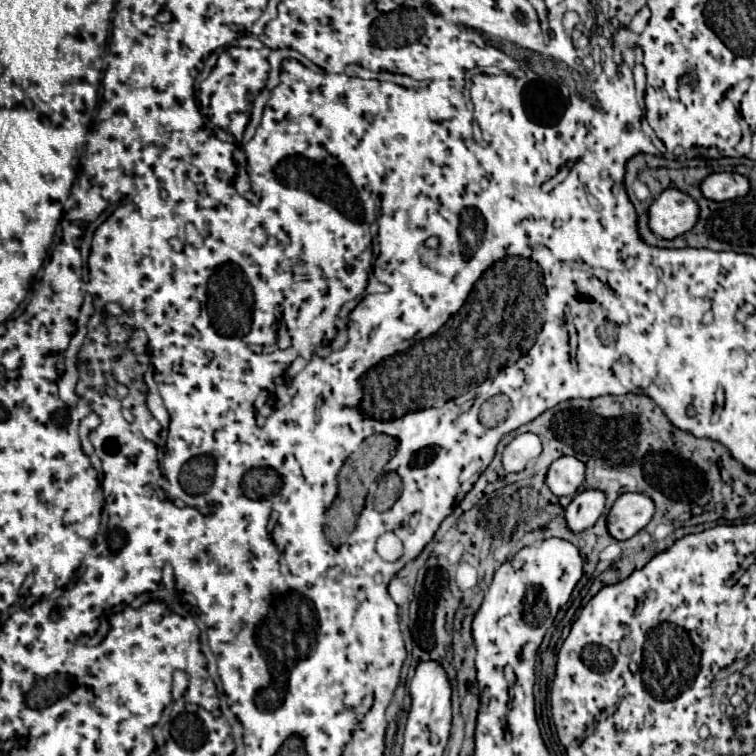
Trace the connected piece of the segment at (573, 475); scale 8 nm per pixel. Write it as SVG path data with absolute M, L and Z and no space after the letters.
M562 456L548 468L546 484L556 496L572 496L584 482L586 466L574 456Z

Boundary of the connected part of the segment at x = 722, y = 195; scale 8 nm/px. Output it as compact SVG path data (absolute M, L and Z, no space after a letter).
M718 172L710 174L702 184L702 194L710 200L732 200L732 198L742 198L750 192L750 180L742 174L734 172Z

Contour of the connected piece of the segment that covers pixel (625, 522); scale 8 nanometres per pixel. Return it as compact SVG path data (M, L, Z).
M640 492L622 494L608 514L608 530L616 540L628 540L654 516L654 502Z

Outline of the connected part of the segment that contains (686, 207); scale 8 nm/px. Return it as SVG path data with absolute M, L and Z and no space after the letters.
M676 188L664 190L650 206L650 230L662 238L676 238L698 222L696 200Z

